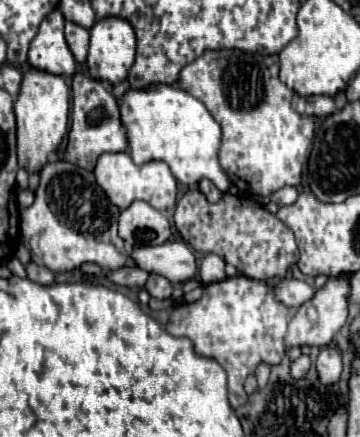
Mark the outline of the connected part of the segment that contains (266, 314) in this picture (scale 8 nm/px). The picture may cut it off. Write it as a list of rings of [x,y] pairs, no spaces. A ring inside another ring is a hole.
[[[235,275],[205,285],[199,301],[175,307],[169,317],[167,331],[173,337],[191,339],[199,355],[219,361],[229,379],[229,403],[233,409],[237,409],[247,401],[243,381],[253,375],[261,363],[269,367],[281,363],[285,355],[283,339],[287,333],[287,321],[287,307],[277,301],[271,283],[253,281],[245,275]]]

